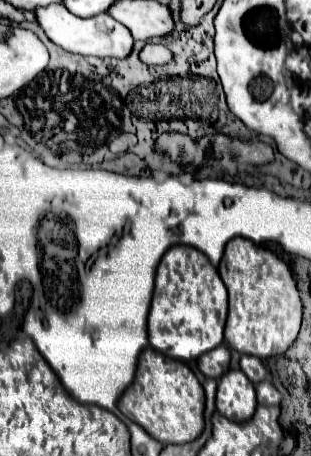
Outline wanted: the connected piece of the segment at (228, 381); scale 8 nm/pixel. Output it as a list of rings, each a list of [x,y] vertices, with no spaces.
[[[229,369],[217,387],[217,411],[231,421],[247,421],[257,407],[255,387],[241,369]]]

